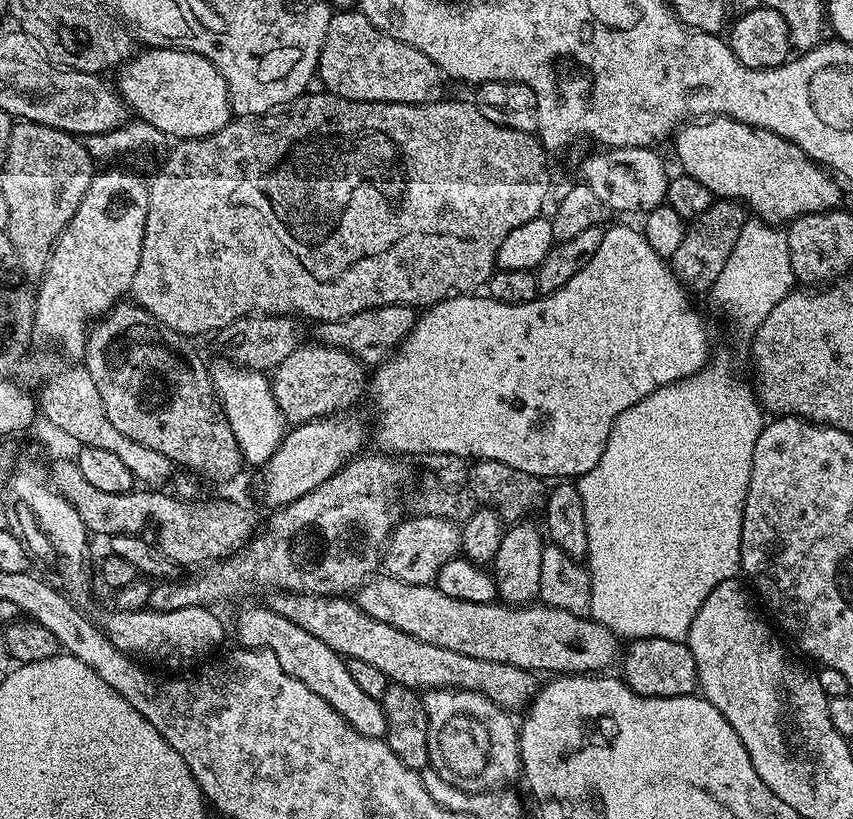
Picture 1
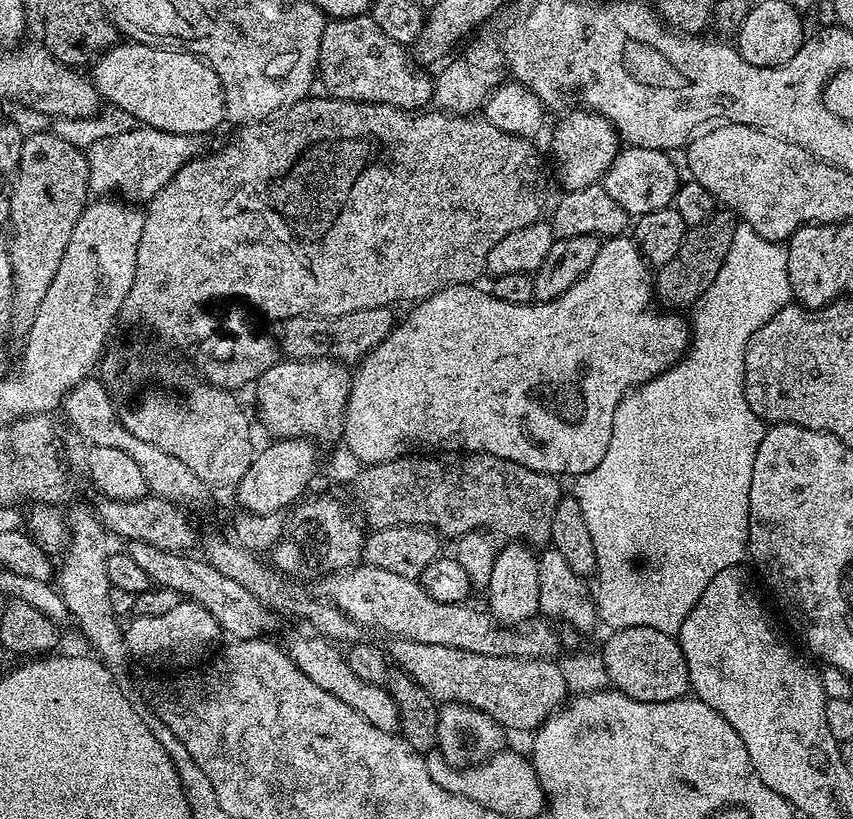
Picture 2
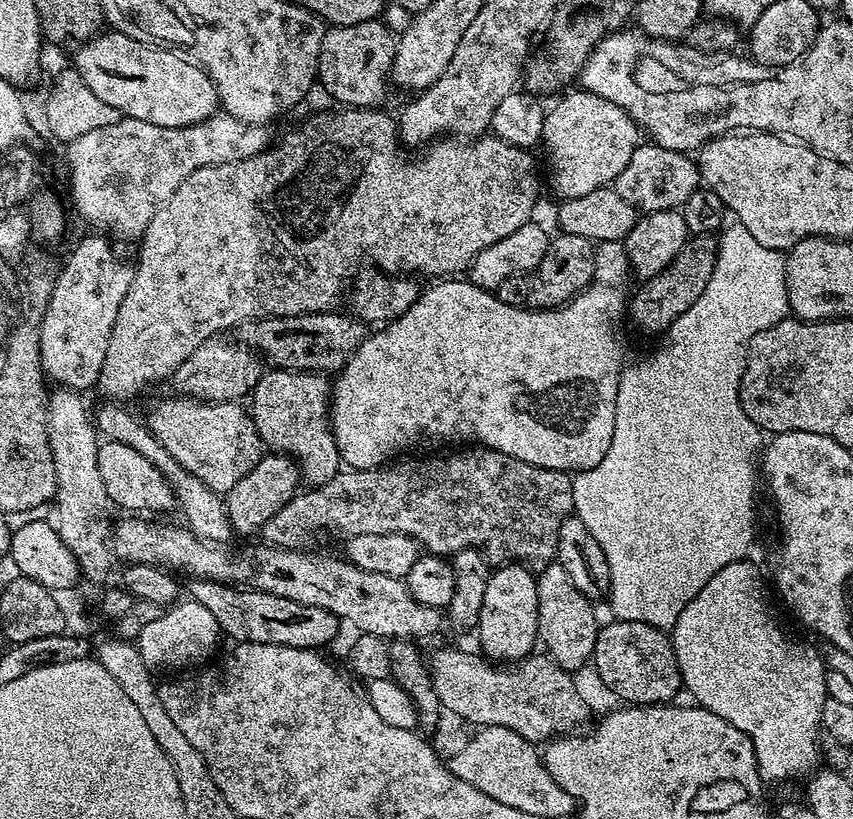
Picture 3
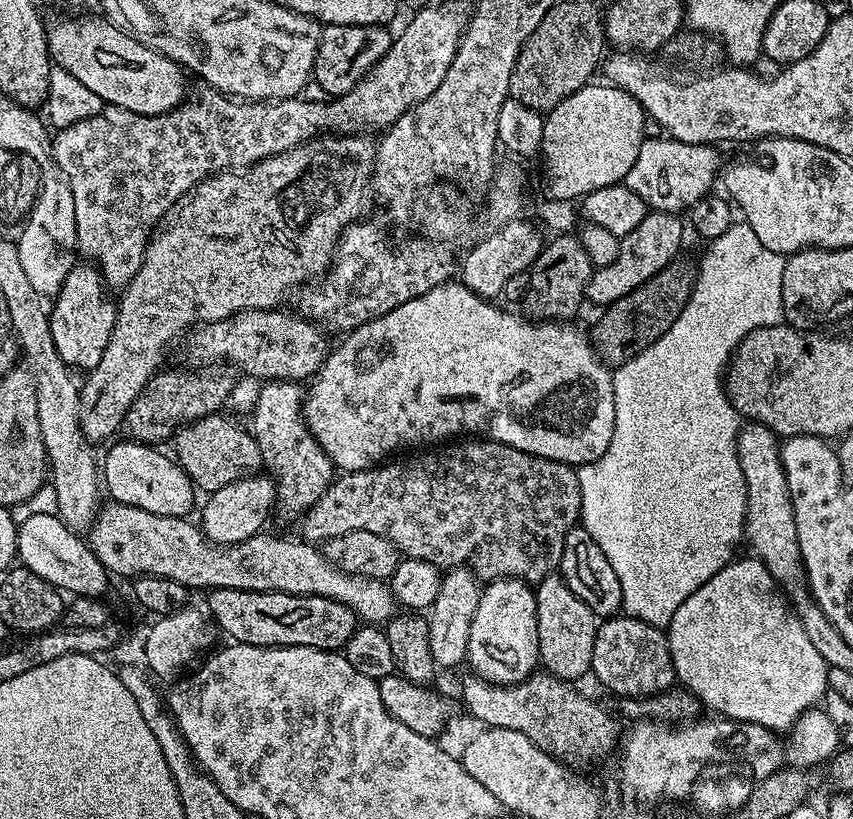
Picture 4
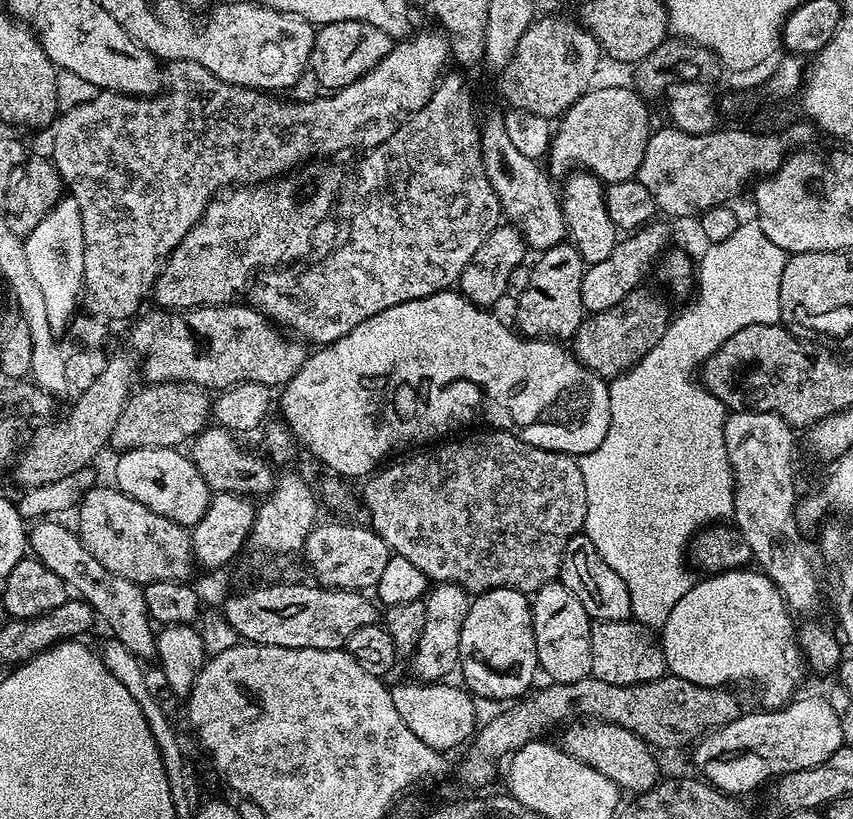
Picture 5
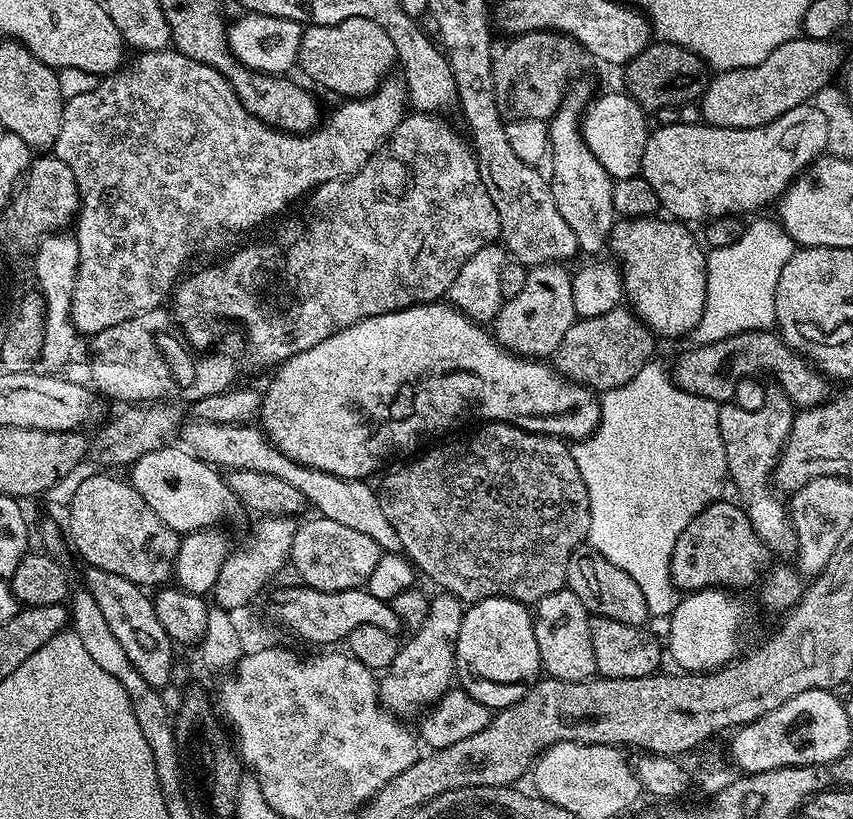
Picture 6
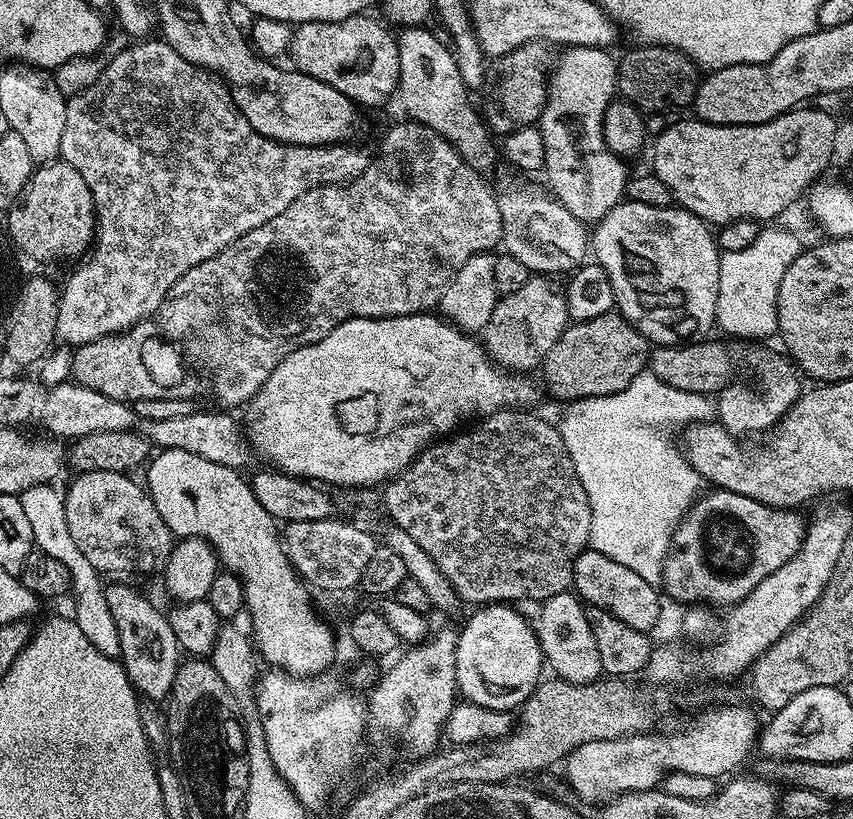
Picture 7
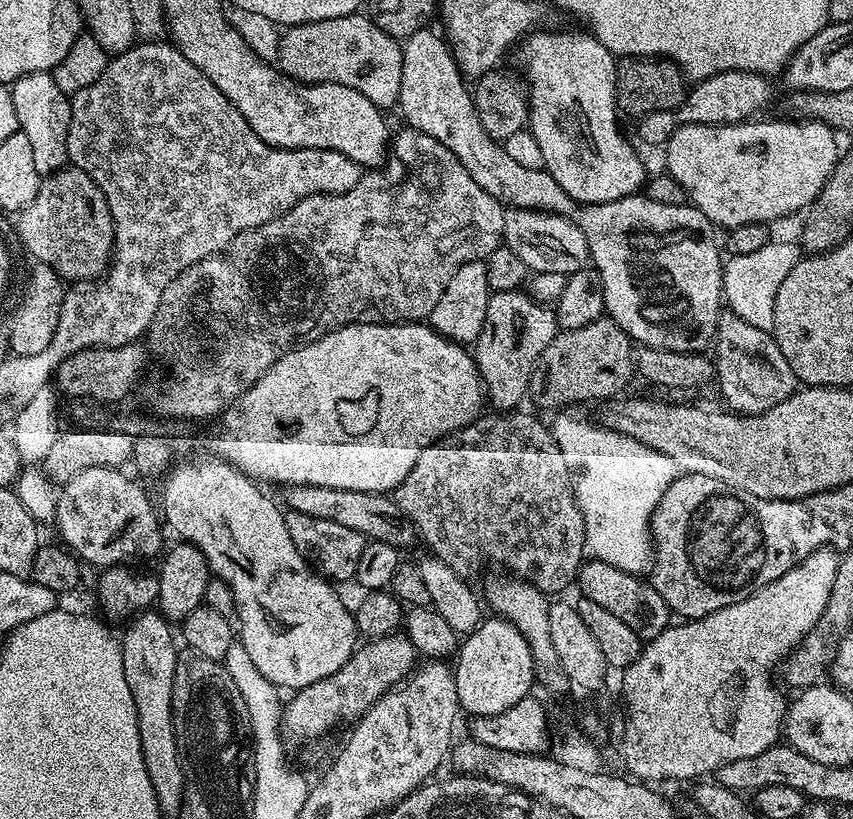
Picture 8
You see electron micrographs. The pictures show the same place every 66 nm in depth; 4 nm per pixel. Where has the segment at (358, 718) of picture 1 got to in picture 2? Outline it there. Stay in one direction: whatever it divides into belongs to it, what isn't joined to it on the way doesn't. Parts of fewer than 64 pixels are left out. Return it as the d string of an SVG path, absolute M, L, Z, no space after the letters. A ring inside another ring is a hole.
M316 634L307 635L298 637L292 645L287 645L286 648L288 655L298 666L298 670L302 670L302 674L306 674L310 682L314 682L316 686L322 686L322 690L334 694L334 698L342 698L346 706L358 710L358 714L362 714L366 722L378 726L378 730L396 732L400 724L400 715L398 706L394 706L394 698L390 698L387 687L362 682L362 678L358 678L358 674L350 670L345 653L339 652L336 649L339 647L333 641L323 639Z

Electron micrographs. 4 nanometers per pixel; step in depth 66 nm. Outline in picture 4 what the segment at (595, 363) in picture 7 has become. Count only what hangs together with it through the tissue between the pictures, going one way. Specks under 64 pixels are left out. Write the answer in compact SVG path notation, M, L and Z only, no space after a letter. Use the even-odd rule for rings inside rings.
M677 258L667 264L662 271L654 274L638 290L626 294L626 298L618 298L618 302L607 305L600 316L600 321L590 328L590 336L601 360L609 366L619 366L630 362L642 350L646 350L678 319L678 314L686 306L690 294L696 285L697 265L685 258Z

